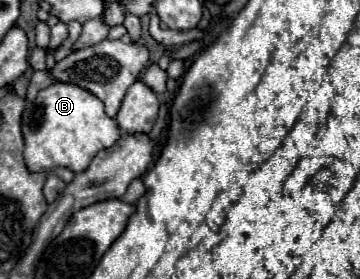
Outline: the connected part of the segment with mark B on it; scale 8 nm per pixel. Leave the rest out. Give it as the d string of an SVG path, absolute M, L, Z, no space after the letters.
M54 83L26 105L22 113L22 135L28 171L52 173L56 167L68 167L80 173L98 151L112 147L120 139L120 129L116 129L116 121L104 113L104 103L98 97L92 97L92 93L78 85Z

